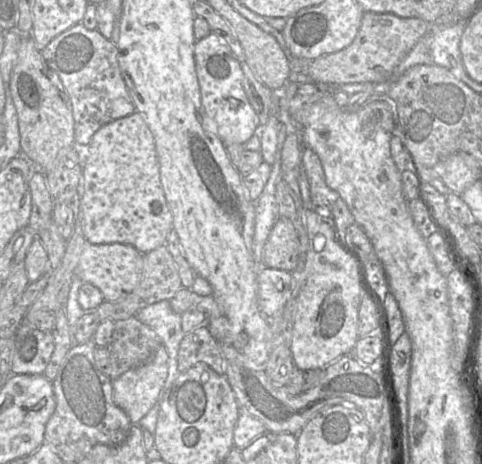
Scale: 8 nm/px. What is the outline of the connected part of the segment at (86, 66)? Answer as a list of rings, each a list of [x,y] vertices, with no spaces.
[[[80,22],[51,40],[41,55],[46,65],[58,74],[69,95],[77,144],[88,146],[103,125],[136,111],[120,72],[116,44],[98,30],[88,30]]]

